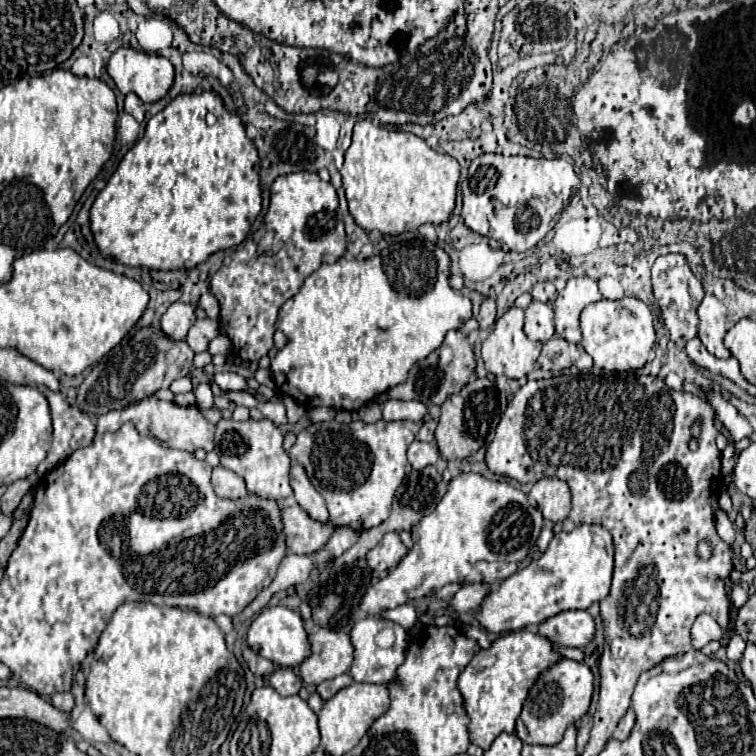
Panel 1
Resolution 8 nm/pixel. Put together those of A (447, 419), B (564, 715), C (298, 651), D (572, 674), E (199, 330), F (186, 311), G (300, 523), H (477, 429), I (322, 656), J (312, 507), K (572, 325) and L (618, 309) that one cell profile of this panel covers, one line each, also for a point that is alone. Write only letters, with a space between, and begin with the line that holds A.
A H
B D
C
E
F
G
I
J
K
L

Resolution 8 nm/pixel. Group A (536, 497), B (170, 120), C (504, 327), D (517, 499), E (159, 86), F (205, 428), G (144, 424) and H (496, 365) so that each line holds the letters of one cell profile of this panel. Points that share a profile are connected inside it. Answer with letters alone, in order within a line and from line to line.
A
B
C H
D
E
F G

